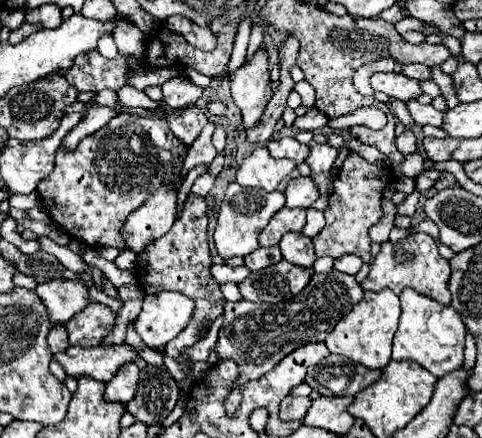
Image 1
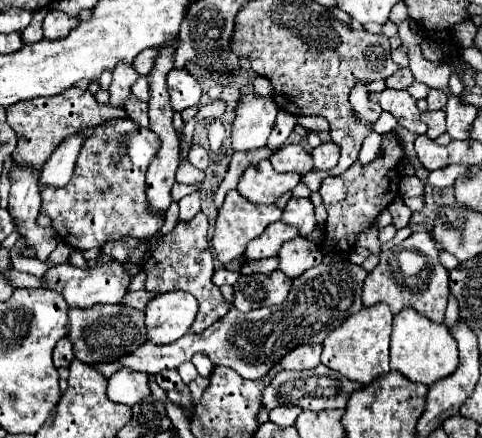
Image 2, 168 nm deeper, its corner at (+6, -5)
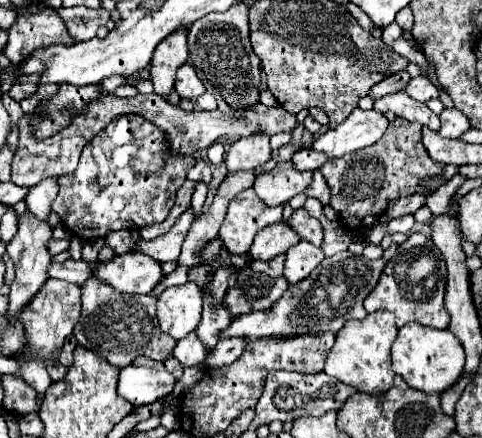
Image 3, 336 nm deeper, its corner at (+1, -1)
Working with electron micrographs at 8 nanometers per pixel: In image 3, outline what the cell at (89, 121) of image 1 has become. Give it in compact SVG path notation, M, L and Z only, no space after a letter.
M50 177L46 181L40 181L38 185L34 185L28 191L28 195L26 195L24 201L26 201L26 211L32 217L36 217L40 221L46 221L48 219L48 215L52 211L50 205L52 205L56 193L58 193L58 183L56 181L58 181L56 177Z

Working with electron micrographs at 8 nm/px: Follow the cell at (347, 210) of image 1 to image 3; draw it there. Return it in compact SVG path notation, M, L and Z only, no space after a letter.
M396 117L388 125L384 137L380 137L380 141L376 141L374 145L354 151L346 157L330 159L320 167L320 173L324 175L332 191L330 205L340 213L348 231L356 231L360 235L366 233L386 211L386 205L394 199L408 197L414 193L430 195L434 191L424 183L428 179L442 177L444 165L432 161L432 157L426 153L420 129L422 125Z

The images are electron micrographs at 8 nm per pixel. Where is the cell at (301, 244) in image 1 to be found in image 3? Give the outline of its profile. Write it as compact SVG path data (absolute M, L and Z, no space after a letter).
M300 241L286 253L286 267L284 277L290 285L296 285L298 281L306 279L312 269L316 269L324 259L324 253L320 247L310 245L308 241Z

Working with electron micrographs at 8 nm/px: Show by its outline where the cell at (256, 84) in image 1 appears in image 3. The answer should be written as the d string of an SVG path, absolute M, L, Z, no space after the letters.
M258 133L258 135L242 137L236 143L232 143L226 153L228 173L258 169L264 163L268 163L272 159L272 149L270 149L268 139L270 139L268 135Z

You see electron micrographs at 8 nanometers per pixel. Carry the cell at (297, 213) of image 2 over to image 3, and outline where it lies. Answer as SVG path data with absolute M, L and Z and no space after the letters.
M302 207L298 211L292 213L292 219L290 219L290 227L298 233L298 237L302 241L310 241L312 245L320 247L322 245L322 239L324 239L324 229L320 225L318 219L310 217L308 211Z

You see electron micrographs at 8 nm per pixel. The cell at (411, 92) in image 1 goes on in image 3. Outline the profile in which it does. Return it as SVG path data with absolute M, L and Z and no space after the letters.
M398 91L398 93L392 93L392 95L386 95L382 99L378 99L374 103L374 109L380 111L380 113L386 113L386 111L392 111L396 113L396 117L402 117L406 121L418 121L434 131L440 129L440 119L438 115L434 115L426 103L420 103L420 101L414 101L412 97L408 97L404 91Z

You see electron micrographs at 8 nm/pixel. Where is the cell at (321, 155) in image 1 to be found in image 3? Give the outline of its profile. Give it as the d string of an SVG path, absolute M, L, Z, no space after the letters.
M356 107L348 115L348 119L340 123L336 129L328 129L326 133L318 135L312 147L316 151L326 153L332 159L342 157L362 147L374 145L384 135L386 127L388 127L388 119L382 113L374 109L362 111Z

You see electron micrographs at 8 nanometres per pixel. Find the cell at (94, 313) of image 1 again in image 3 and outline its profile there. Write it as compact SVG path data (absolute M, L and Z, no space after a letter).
M94 277L82 285L82 317L74 327L74 337L82 347L120 369L140 355L154 361L166 361L176 345L174 337L160 331L156 319L156 297L118 293Z

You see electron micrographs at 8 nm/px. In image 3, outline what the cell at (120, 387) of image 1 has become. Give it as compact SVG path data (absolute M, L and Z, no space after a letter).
M148 357L134 359L132 365L120 369L118 393L134 407L154 403L174 389L174 375L166 371L164 363Z

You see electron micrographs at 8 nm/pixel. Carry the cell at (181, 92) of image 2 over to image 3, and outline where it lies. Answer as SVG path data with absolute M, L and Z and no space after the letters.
M184 63L184 65L178 69L176 81L174 81L174 89L176 89L176 93L178 93L182 99L194 99L194 97L198 97L198 95L204 93L202 81L198 79L196 71L194 71L188 63Z

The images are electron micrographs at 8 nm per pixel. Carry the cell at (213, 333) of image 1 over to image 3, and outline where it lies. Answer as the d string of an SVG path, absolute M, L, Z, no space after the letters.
M224 339L220 341L216 347L214 347L214 353L206 357L206 365L230 365L238 359L238 355L244 351L246 347L246 339L238 339L238 347L234 345L232 349L232 341L230 339Z

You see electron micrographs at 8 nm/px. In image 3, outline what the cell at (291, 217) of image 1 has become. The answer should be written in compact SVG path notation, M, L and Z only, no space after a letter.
M274 223L262 229L258 237L254 237L250 257L256 261L270 261L276 255L286 253L290 247L294 247L300 241L300 237L290 229L286 223Z

